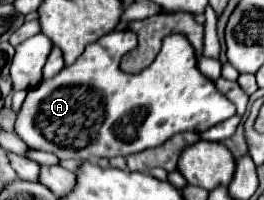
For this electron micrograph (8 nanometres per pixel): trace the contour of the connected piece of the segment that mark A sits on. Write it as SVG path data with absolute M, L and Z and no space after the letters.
M112 31L110 35L104 35L102 39L86 47L86 51L80 55L80 59L76 59L74 65L64 67L56 77L44 79L38 87L30 89L16 119L16 133L20 135L20 139L32 149L54 153L58 159L110 159L116 155L126 157L132 153L140 153L142 149L158 147L176 133L204 133L214 123L220 123L236 113L234 103L230 103L230 99L226 99L216 89L216 85L198 71L194 47L184 35L174 33L166 37L162 41L160 53L144 71L134 75L124 73L120 69L120 61L126 53L136 49L137 45L134 31Z

